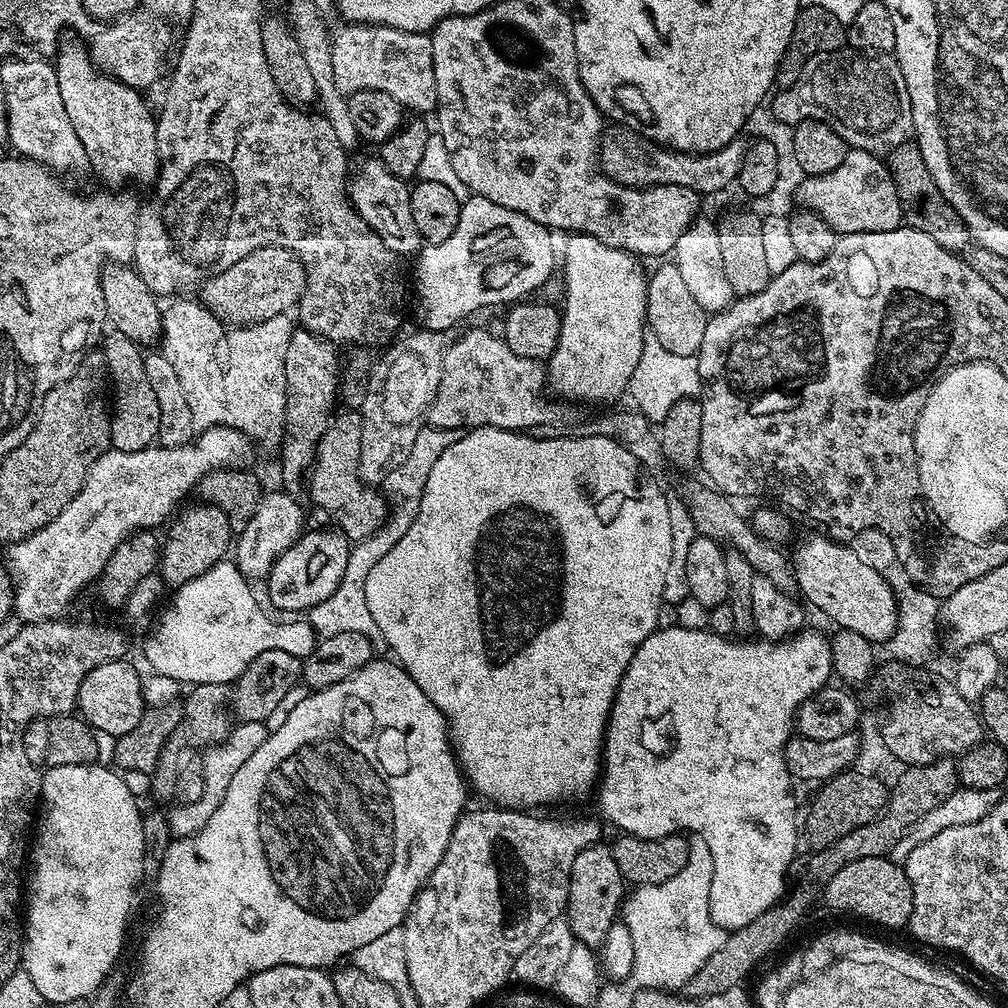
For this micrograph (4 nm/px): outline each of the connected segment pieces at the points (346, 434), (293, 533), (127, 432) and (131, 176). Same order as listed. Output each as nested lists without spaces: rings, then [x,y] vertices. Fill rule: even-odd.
[[[344,410],[344,413],[333,415],[332,423],[329,424],[326,434],[316,447],[316,458],[310,469],[310,479],[307,481],[308,492],[312,500],[324,512],[329,512],[336,519],[335,527],[348,537],[349,541],[355,542],[372,536],[390,515],[390,504],[387,499],[375,487],[369,486],[361,480],[359,468],[359,444],[360,444],[360,413],[356,410]]]
[[[265,491],[260,497],[258,510],[254,510],[254,518],[246,522],[246,530],[242,530],[235,541],[234,563],[236,567],[243,576],[248,577],[249,581],[263,581],[274,566],[276,559],[300,539],[305,528],[304,512],[294,497],[287,496],[284,492]]]
[[[111,329],[102,340],[102,351],[106,358],[109,381],[113,390],[111,422],[111,447],[124,453],[133,453],[151,447],[159,437],[161,415],[158,398],[147,380],[145,355],[141,347],[126,334]]]
[[[71,39],[59,41],[54,67],[62,103],[70,117],[70,126],[74,126],[74,134],[78,134],[78,142],[82,142],[82,150],[86,150],[88,168],[96,171],[108,186],[124,186],[127,180],[151,185],[160,171],[153,109],[152,112],[148,109],[137,89],[100,71],[83,40]]]

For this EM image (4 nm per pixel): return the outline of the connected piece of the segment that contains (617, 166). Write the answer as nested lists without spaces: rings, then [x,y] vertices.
[[[619,126],[605,127],[600,134],[600,147],[598,149],[598,167],[604,175],[613,180],[615,184],[625,184],[627,188],[657,188],[657,186],[686,186],[690,190],[701,194],[707,192],[720,192],[727,184],[737,183],[742,158],[746,154],[748,144],[743,139],[737,138],[730,141],[726,146],[722,146],[713,152],[702,152],[699,154],[689,154],[687,152],[673,152],[670,148],[657,147],[655,150],[651,143],[645,142],[635,132],[629,128]]]

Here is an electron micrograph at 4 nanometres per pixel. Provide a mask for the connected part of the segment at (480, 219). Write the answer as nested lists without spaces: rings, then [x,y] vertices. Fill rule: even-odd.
[[[472,194],[467,197],[460,205],[460,217],[458,218],[458,226],[454,226],[454,234],[450,234],[450,238],[446,238],[446,242],[438,242],[437,244],[425,243],[421,247],[416,260],[416,316],[420,319],[418,322],[421,329],[430,331],[446,331],[455,329],[455,324],[459,320],[467,318],[471,312],[480,312],[483,308],[492,308],[495,304],[504,304],[503,306],[511,306],[517,302],[523,301],[531,292],[536,292],[548,279],[552,276],[552,271],[558,268],[558,248],[552,245],[553,233],[549,229],[542,227],[538,222],[534,222],[530,218],[526,218],[526,214],[518,214],[514,210],[506,210],[506,206],[498,206],[498,202],[490,202],[486,198]]]

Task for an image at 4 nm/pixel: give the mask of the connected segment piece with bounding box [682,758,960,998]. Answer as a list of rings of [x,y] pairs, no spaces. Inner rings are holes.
[[[955,759],[935,760],[929,764],[913,764],[905,767],[903,771],[904,773],[897,778],[896,785],[894,783],[891,785],[888,793],[888,805],[885,806],[884,811],[866,826],[858,826],[858,830],[850,830],[850,834],[838,838],[830,846],[809,851],[809,856],[801,855],[790,869],[790,879],[787,881],[786,891],[780,897],[780,901],[774,906],[770,906],[770,910],[766,910],[766,914],[758,914],[758,918],[754,918],[754,922],[729,931],[726,942],[722,942],[722,947],[714,950],[714,954],[710,954],[710,958],[701,966],[698,974],[694,974],[694,978],[690,978],[684,985],[683,995],[689,998],[703,998],[710,994],[722,994],[722,990],[741,987],[745,983],[743,980],[751,974],[752,967],[762,963],[783,942],[784,936],[790,935],[795,930],[796,923],[803,918],[804,911],[811,906],[812,899],[815,896],[817,899],[823,893],[830,878],[834,878],[834,874],[838,874],[838,870],[842,870],[842,866],[846,866],[850,862],[858,862],[858,858],[888,856],[892,847],[898,842],[898,838],[902,838],[908,833],[920,821],[922,814],[930,814],[930,810],[934,810],[934,806],[942,806],[942,802],[946,802],[946,798],[950,798],[950,794],[958,791],[960,774]]]

